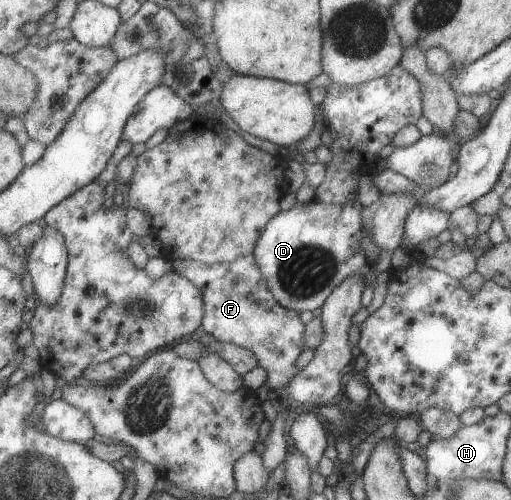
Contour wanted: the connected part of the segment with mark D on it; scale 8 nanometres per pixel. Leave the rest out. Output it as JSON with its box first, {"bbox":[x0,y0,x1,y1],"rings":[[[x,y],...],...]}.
{"bbox":[252,200,375,314],"rings":[[[313,200],[304,205],[296,203],[288,211],[278,211],[276,216],[266,223],[264,231],[260,233],[256,241],[252,255],[266,287],[281,307],[293,310],[297,314],[304,311],[312,312],[324,304],[336,285],[339,285],[348,275],[366,277],[368,284],[371,280],[374,282],[375,277],[372,273],[374,267],[360,249],[360,237],[362,237],[360,212],[362,209],[358,200],[348,201],[344,205],[324,205]]]}

